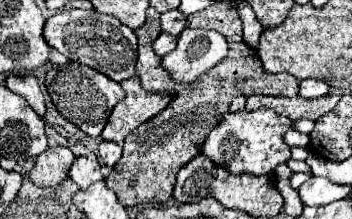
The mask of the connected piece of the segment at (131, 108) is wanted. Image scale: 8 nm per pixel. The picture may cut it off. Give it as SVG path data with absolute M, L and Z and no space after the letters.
M139 77L125 79L121 87L125 89L127 97L115 105L101 135L103 139L115 143L123 143L133 129L137 129L141 123L155 117L173 101L171 93L145 91L139 83Z

